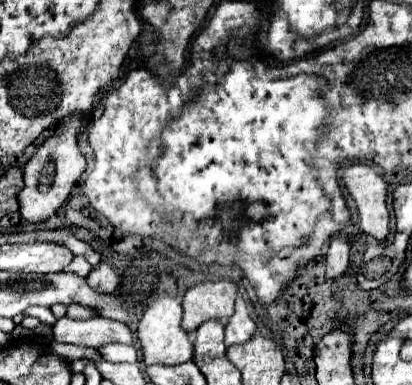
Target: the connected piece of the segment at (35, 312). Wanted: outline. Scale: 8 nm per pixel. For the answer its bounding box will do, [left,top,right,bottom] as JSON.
[24,306,56,325]

